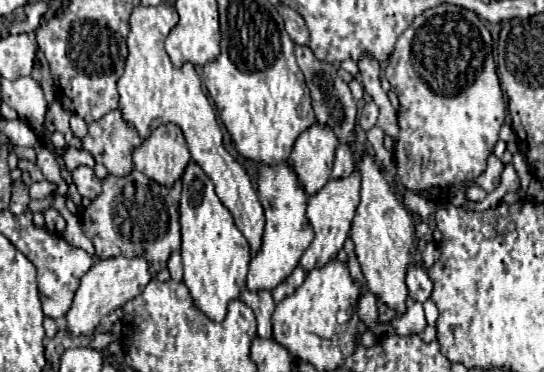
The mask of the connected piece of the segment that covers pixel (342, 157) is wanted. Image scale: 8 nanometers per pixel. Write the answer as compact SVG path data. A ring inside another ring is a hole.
M338 146L336 148L336 158L334 158L334 166L332 166L332 180L340 180L340 178L348 178L354 172L354 156L348 150L348 146Z

